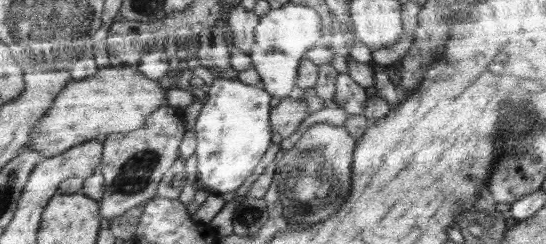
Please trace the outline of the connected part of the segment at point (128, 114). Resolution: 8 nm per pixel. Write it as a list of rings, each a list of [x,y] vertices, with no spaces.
[[[107,66],[98,68],[98,72],[82,80],[74,80],[66,85],[50,105],[48,111],[40,117],[30,133],[30,141],[22,147],[39,152],[44,158],[63,154],[73,146],[95,140],[97,135],[105,133],[129,133],[144,126],[154,111],[165,105],[168,89],[161,89],[158,81],[149,79],[130,66]]]

